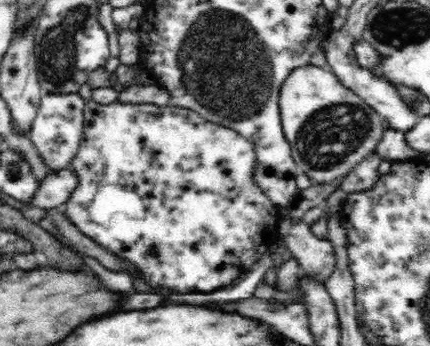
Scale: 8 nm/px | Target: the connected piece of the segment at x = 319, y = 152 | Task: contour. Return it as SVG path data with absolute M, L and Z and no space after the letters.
M307 64L293 69L281 83L279 91L279 110L281 127L285 139L290 143L292 158L298 170L311 179L312 184L332 183L342 175L348 174L358 163L376 150L384 133L384 119L372 109L359 95L340 82L330 69Z

